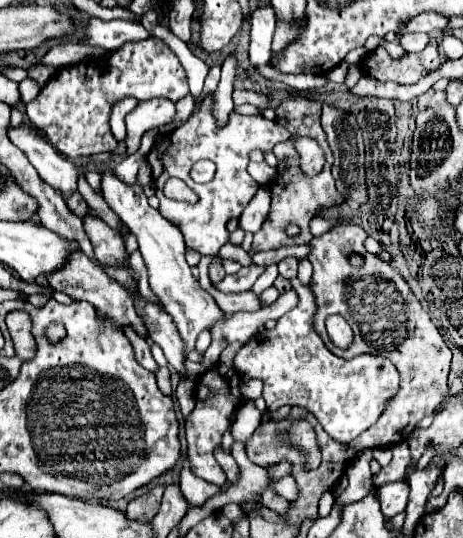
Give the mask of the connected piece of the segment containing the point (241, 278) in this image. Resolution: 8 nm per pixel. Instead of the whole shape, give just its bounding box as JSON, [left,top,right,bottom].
[216,265,266,293]

